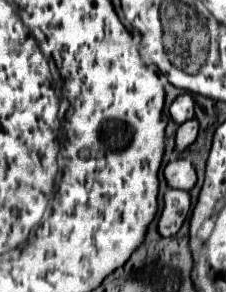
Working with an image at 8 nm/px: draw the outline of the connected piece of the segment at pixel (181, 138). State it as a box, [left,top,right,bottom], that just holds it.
[176,120,198,152]

